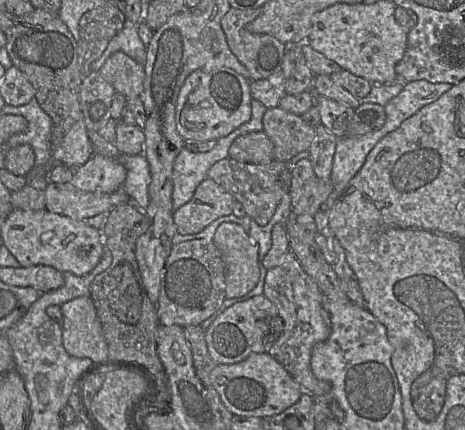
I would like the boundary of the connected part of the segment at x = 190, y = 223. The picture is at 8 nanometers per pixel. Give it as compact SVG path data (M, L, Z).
M206 178L192 199L173 212L177 233L192 235L201 232L216 219L232 214L235 202L222 186Z

